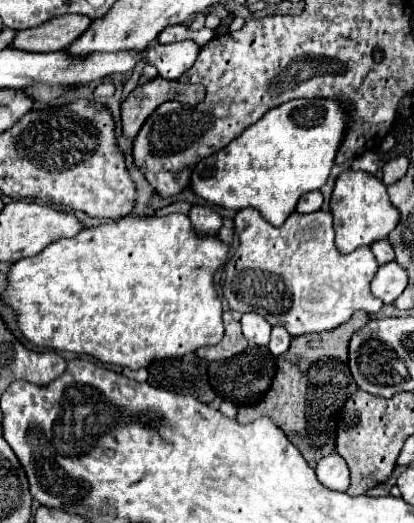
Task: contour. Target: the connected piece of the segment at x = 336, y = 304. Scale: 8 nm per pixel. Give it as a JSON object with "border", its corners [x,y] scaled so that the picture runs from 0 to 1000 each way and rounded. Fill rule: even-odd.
{"border":[[[597,396],[568,411],[568,438],[577,446],[577,468],[548,499],[548,511],[539,511],[534,526],[539,568],[548,568],[548,579],[563,595],[616,595],[655,621],[679,621],[708,644],[717,644],[737,637],[800,633],[833,618],[867,591],[911,598],[925,587],[925,576],[901,568],[891,556],[891,541],[915,514],[906,488],[891,472],[867,472],[843,488],[819,484],[804,465],[804,411],[795,403],[761,403],[742,411],[703,407],[703,415],[693,415],[679,434],[655,434],[655,426],[645,426],[616,400]]]}

